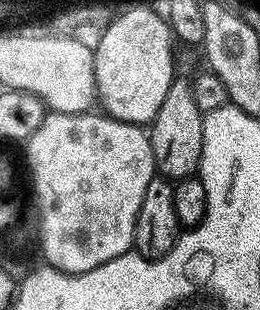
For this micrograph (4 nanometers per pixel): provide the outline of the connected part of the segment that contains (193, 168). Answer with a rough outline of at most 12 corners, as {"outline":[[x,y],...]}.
{"outline":[[174,78],[147,127],[153,165],[198,174],[205,115],[192,82]]}

